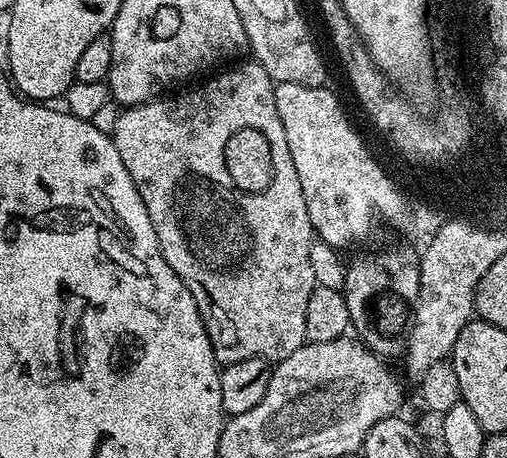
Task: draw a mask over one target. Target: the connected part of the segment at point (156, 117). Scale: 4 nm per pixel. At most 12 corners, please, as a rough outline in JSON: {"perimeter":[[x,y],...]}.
{"perimeter":[[237,61],[121,109],[114,148],[217,363],[306,345],[306,242],[244,248],[226,152],[286,138]]}

